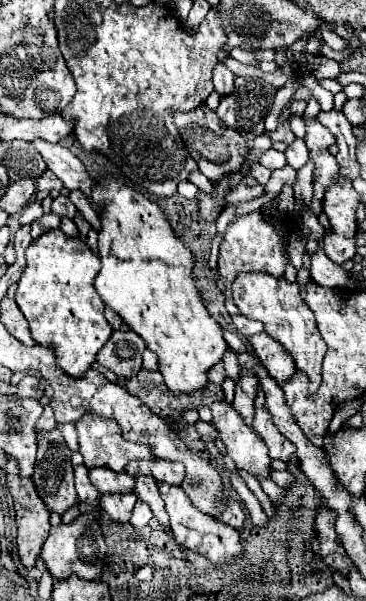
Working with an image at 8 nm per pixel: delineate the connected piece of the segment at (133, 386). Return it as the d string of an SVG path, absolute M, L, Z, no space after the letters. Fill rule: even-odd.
M140 369L138 375L128 377L124 387L130 395L138 397L144 405L148 405L162 419L182 415L186 409L196 409L198 405L212 405L222 399L222 389L216 383L206 383L206 389L198 389L198 393L172 393L166 389L162 381L162 373Z

